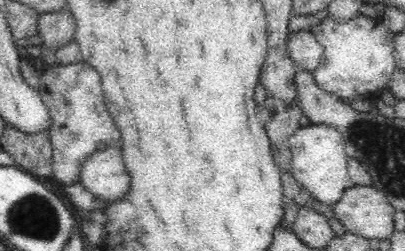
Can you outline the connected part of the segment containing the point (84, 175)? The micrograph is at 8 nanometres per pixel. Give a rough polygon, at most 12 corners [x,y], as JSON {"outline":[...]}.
{"outline":[[121,147],[95,151],[79,183],[107,203],[131,191]]}

